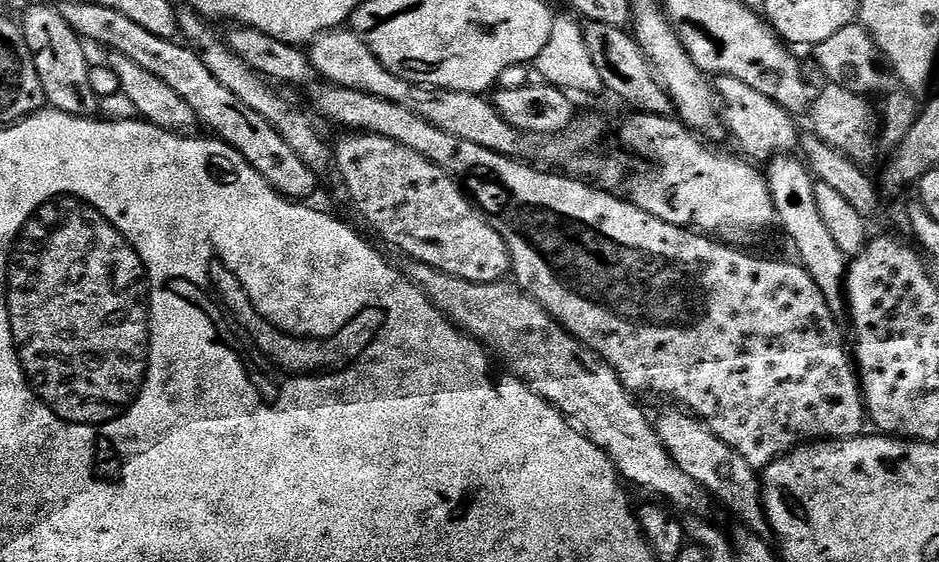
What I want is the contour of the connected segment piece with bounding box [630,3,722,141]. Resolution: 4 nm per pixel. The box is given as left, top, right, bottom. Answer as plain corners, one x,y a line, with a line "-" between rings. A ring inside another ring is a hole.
637,3
633,7
630,24
634,29
638,46
644,51
645,58
652,64
660,83
664,85
665,92
672,100
675,115
687,128
709,141
718,139
720,132
722,136
722,116
718,111
713,85
709,77
700,72
698,66
691,60
690,54
686,54
661,5

